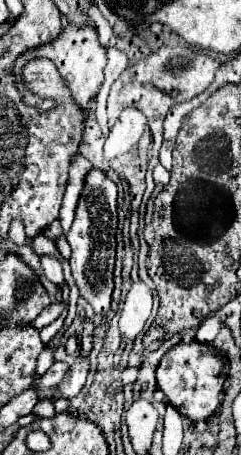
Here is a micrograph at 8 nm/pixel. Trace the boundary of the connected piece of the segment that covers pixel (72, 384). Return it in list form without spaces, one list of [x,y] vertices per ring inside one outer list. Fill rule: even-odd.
[[[77,358],[77,362],[75,362],[75,364],[69,368],[69,372],[65,374],[63,382],[55,388],[57,396],[51,396],[51,398],[39,398],[39,402],[45,402],[45,400],[55,402],[55,400],[59,400],[59,398],[65,398],[65,400],[75,398],[75,396],[81,392],[81,388],[85,386],[87,370],[89,370],[87,358]]]

